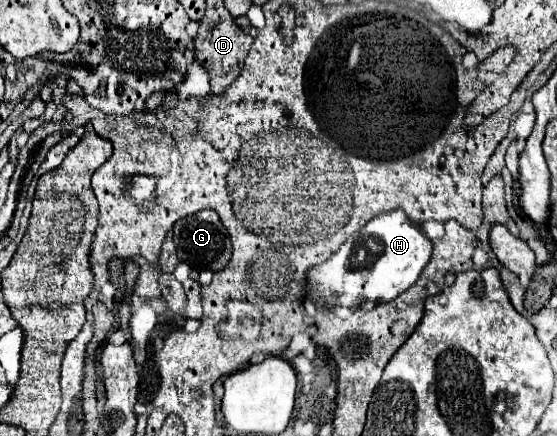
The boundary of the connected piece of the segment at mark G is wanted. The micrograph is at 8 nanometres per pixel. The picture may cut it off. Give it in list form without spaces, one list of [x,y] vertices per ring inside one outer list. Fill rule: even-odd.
[[[200,210],[192,216],[186,216],[182,220],[178,220],[174,224],[174,236],[172,236],[174,244],[176,244],[176,254],[182,262],[186,262],[190,268],[194,270],[212,270],[218,272],[222,270],[230,256],[232,256],[232,242],[230,242],[230,234],[224,228],[224,224],[220,222],[220,216],[214,210]]]

